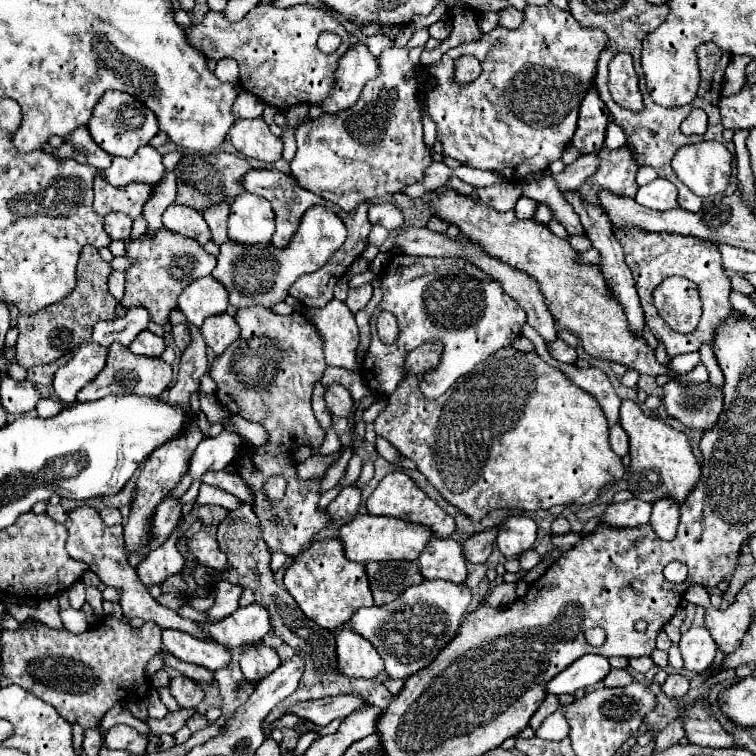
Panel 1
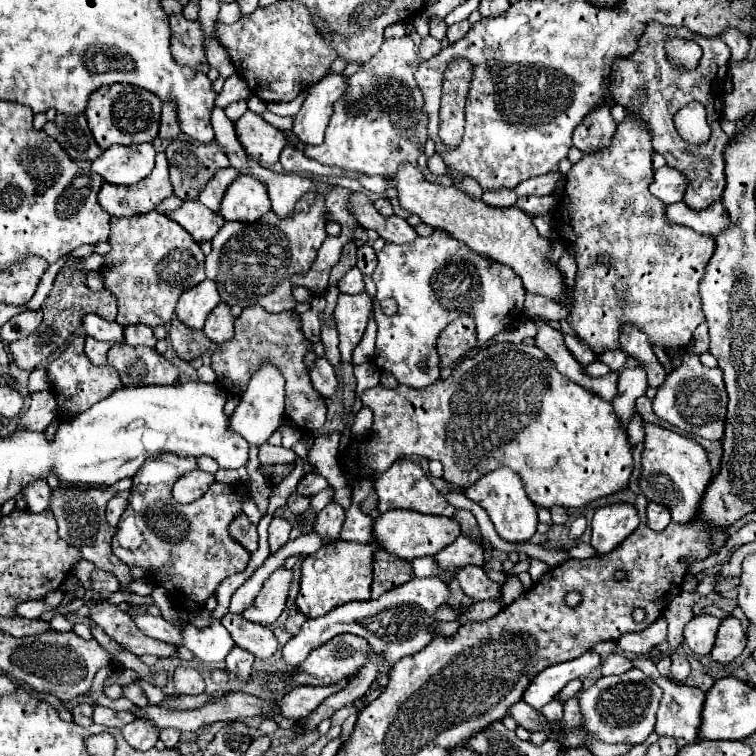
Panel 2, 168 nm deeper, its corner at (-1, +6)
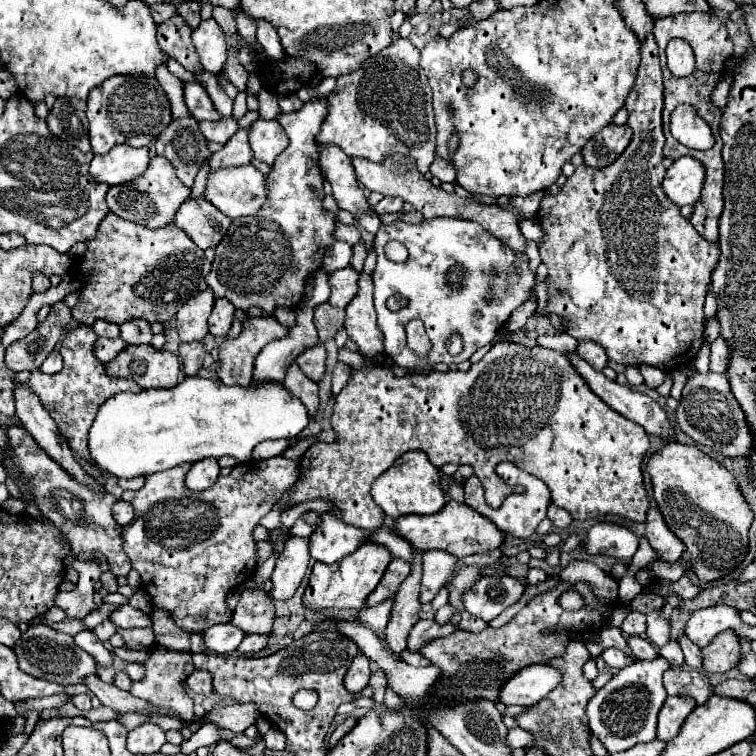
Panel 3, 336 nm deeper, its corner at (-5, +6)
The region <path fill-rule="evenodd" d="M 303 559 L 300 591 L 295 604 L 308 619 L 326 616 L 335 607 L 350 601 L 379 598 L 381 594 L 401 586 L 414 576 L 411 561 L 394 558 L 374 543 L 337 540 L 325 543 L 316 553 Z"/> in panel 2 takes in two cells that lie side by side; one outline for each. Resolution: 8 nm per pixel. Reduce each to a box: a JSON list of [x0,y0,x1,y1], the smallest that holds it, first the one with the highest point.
[[296,540,377,619],[371,548,413,599]]

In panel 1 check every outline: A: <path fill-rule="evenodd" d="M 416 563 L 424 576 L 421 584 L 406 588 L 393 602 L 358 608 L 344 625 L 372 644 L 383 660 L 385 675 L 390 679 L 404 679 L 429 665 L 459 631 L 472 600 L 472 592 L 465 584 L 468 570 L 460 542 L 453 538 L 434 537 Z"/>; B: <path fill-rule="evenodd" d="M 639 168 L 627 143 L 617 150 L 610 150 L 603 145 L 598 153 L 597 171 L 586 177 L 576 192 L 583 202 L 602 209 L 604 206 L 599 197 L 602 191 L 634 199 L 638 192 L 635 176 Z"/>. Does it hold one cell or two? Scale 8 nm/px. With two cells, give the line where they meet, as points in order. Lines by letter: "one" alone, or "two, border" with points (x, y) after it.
A: two, border (424, 579), (439, 578), (455, 583), (464, 583)
B: one

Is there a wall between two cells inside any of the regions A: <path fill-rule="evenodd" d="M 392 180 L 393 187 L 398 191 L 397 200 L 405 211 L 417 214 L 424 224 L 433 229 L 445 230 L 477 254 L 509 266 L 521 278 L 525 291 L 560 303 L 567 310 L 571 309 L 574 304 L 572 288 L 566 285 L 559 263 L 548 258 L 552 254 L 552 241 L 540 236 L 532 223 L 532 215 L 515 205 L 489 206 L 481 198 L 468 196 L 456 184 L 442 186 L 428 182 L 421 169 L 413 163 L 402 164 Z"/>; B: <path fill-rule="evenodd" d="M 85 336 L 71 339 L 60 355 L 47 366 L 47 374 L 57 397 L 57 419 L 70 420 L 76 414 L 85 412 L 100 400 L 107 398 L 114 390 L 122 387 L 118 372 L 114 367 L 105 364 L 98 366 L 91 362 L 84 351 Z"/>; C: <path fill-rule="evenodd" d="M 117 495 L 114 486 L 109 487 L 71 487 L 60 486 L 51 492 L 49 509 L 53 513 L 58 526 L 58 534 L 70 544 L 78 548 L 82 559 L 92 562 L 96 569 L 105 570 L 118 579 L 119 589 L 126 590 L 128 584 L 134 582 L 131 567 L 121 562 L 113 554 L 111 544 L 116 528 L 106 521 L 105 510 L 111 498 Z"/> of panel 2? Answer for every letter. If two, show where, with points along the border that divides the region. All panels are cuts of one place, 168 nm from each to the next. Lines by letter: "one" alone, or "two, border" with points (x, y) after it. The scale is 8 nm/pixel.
A: one
B: one
C: one

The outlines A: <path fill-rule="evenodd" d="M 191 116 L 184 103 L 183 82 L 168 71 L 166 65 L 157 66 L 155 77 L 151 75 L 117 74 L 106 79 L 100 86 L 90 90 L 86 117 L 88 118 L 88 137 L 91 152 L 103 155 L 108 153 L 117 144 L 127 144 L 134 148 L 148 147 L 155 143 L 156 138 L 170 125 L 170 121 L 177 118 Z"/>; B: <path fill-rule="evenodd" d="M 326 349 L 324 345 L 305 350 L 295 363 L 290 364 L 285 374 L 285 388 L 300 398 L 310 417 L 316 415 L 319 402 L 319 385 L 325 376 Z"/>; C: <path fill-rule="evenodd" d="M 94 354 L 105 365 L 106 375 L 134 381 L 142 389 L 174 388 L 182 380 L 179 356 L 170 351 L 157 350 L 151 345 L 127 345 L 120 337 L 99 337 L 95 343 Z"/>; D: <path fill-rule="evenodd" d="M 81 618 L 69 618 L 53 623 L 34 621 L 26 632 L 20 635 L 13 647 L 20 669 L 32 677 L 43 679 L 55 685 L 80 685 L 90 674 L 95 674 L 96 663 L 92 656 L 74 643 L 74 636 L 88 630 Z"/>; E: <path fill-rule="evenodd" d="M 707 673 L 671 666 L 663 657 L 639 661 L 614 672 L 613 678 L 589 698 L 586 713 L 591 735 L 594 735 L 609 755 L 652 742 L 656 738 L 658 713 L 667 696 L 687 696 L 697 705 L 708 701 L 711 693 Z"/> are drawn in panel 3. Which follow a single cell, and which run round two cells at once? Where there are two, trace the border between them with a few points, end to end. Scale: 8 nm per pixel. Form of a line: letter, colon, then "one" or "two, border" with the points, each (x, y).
A: two, border (155, 76), (170, 104), (172, 119)
B: two, border (294, 363), (306, 374), (317, 383)
C: two, border (126, 344), (114, 357), (104, 364)
D: two, border (43, 622), (53, 629), (58, 629), (63, 633), (73, 636)
E: two, border (670, 667), (662, 673), (662, 685), (667, 695)

